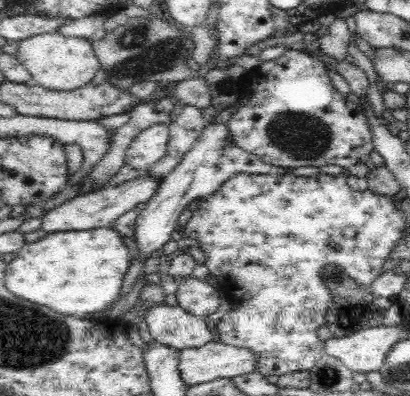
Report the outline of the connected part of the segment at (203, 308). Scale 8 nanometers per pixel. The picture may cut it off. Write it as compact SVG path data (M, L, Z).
M189 276L177 282L178 290L175 293L178 305L195 316L204 318L217 312L221 306L219 288L213 287L207 281Z

